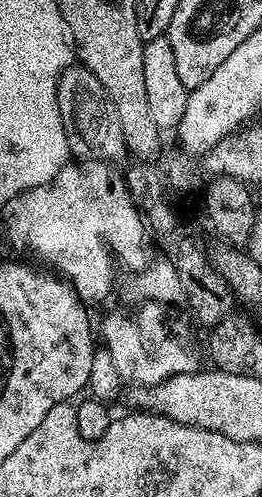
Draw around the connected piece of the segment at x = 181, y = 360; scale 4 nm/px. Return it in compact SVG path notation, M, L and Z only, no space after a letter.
M158 303L142 306L136 317L126 317L123 313L111 313L103 321L103 341L105 350L112 356L118 376L125 382L136 381L139 387L160 385L178 373L196 372L195 357L187 345L182 345L171 334L171 325L167 322L168 310Z

